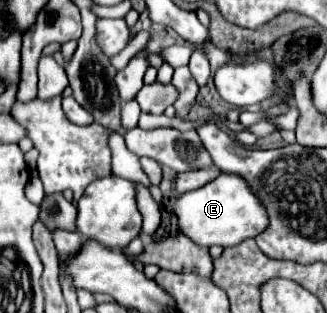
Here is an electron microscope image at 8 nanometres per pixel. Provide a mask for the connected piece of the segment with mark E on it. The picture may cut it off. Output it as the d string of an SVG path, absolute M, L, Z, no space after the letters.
M221 174L203 188L181 194L175 204L175 214L179 220L179 230L195 240L195 244L207 248L215 244L225 248L237 246L241 240L255 238L269 226L269 214L265 206L239 174Z

